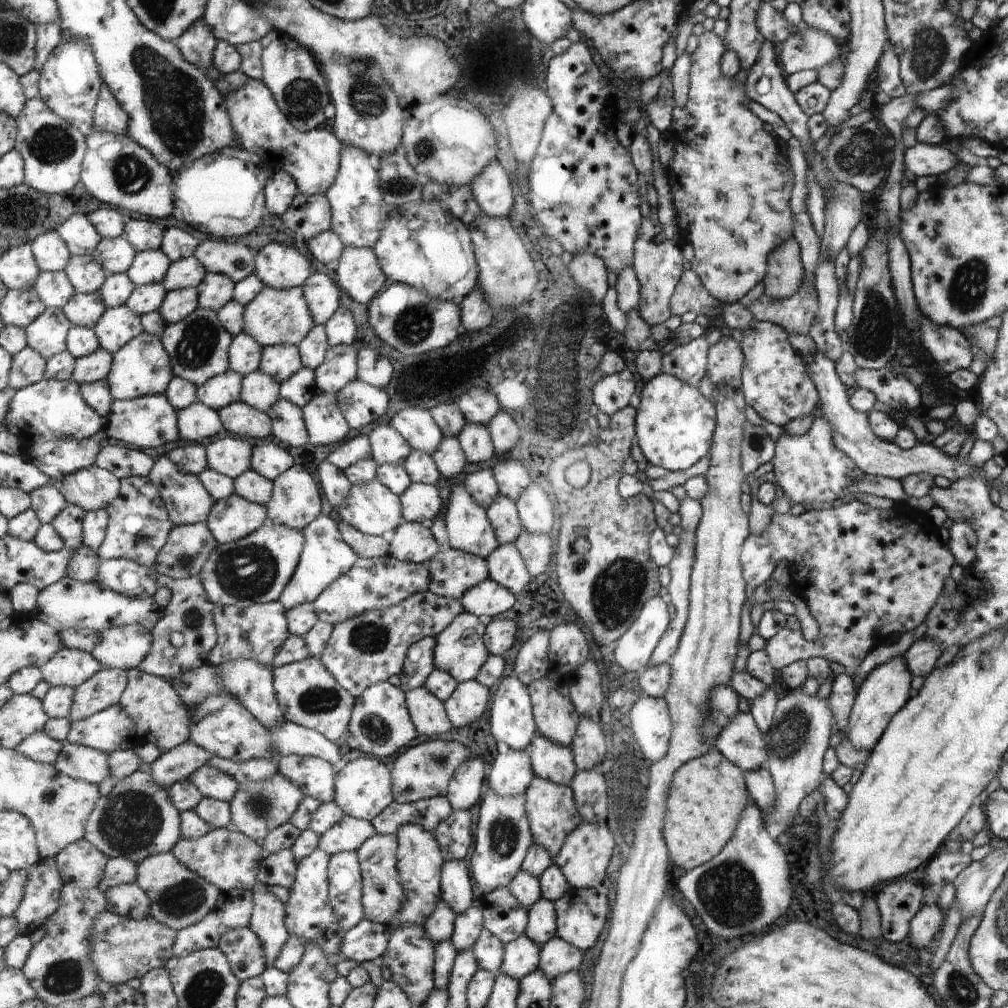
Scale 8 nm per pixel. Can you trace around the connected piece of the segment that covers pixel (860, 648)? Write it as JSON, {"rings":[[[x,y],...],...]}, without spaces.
{"rings":[[[855,501],[850,502],[850,504],[842,504],[839,508],[824,509],[822,511],[806,511],[800,516],[793,516],[790,512],[787,514],[775,513],[772,516],[772,522],[768,524],[767,531],[764,531],[760,536],[758,536],[758,534],[750,534],[749,539],[745,541],[744,551],[741,553],[740,559],[741,564],[744,566],[744,580],[748,582],[749,590],[754,592],[758,586],[762,586],[762,584],[768,582],[778,563],[786,560],[786,562],[789,563],[790,573],[793,577],[791,588],[801,594],[809,604],[813,617],[820,627],[818,639],[815,642],[806,641],[802,634],[798,618],[795,615],[788,616],[785,626],[766,642],[765,652],[768,654],[770,663],[774,666],[774,669],[782,670],[794,662],[807,661],[813,656],[820,656],[828,662],[836,662],[840,664],[840,666],[844,666],[844,668],[846,668],[845,674],[853,680],[858,674],[858,670],[862,668],[864,659],[868,656],[872,648],[875,647],[876,639],[885,642],[895,634],[902,636],[906,634],[906,632],[910,632],[910,630],[914,630],[914,628],[920,626],[927,618],[929,612],[936,606],[938,599],[940,599],[940,592],[942,592],[942,588],[944,588],[944,580],[948,578],[950,566],[954,564],[954,554],[953,552],[948,552],[946,546],[942,544],[942,538],[940,538],[940,532],[938,532],[938,530],[940,530],[940,527],[934,524],[934,520],[930,518],[928,511],[917,511],[909,508],[906,503],[896,508],[890,508],[890,510],[879,510]]]}

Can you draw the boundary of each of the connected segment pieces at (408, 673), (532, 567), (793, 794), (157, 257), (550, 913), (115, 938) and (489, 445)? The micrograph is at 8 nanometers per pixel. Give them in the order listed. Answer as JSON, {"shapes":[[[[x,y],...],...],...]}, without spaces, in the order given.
{"shapes":[[[[427,637],[409,649],[405,666],[402,667],[402,670],[399,672],[400,687],[403,690],[408,692],[408,690],[425,686],[429,675],[435,670],[433,662],[435,647],[435,638]]],[[[523,531],[517,537],[517,550],[525,560],[528,566],[529,574],[532,578],[538,577],[544,568],[552,560],[552,551],[554,543],[554,534],[548,533],[528,533]]],[[[802,689],[792,691],[780,698],[773,717],[772,729],[765,735],[767,762],[765,770],[770,772],[777,796],[774,809],[764,815],[769,836],[778,836],[792,825],[794,814],[799,812],[802,800],[818,789],[823,782],[823,759],[830,747],[834,716],[826,700],[804,693]]],[[[162,250],[138,252],[133,267],[127,272],[137,285],[164,283],[173,260]]],[[[542,897],[529,908],[529,920],[525,934],[542,946],[557,936],[557,931],[556,904]]],[[[106,910],[98,920],[97,932],[94,932],[94,964],[97,964],[98,974],[108,986],[120,986],[133,978],[144,978],[148,972],[164,968],[174,957],[178,934],[178,930],[152,916],[136,920]]],[[[467,423],[457,435],[458,443],[466,456],[467,463],[490,460],[495,449],[486,425]]]]}

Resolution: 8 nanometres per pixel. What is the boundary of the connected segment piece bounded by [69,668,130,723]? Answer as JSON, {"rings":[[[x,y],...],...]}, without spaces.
{"rings":[[[104,669],[88,682],[77,688],[77,696],[70,720],[89,719],[107,708],[122,702],[127,693],[130,677],[129,670]]]}

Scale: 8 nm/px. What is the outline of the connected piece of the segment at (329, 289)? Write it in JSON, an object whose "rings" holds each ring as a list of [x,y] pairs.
{"rings":[[[314,272],[301,287],[304,289],[305,299],[308,301],[314,322],[318,326],[326,324],[340,306],[338,286],[326,274]]]}

